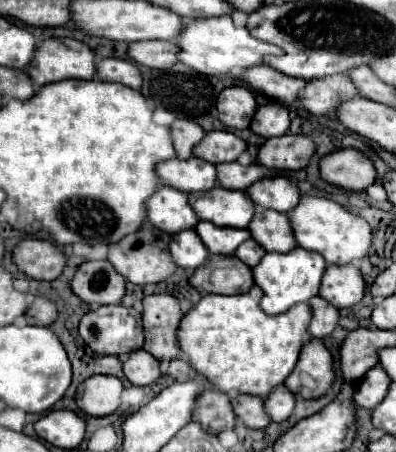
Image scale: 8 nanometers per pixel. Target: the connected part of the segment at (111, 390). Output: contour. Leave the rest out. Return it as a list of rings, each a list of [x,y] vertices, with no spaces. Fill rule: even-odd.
[[[93,375],[85,379],[75,393],[79,409],[91,417],[105,417],[121,405],[123,385],[113,375]]]

